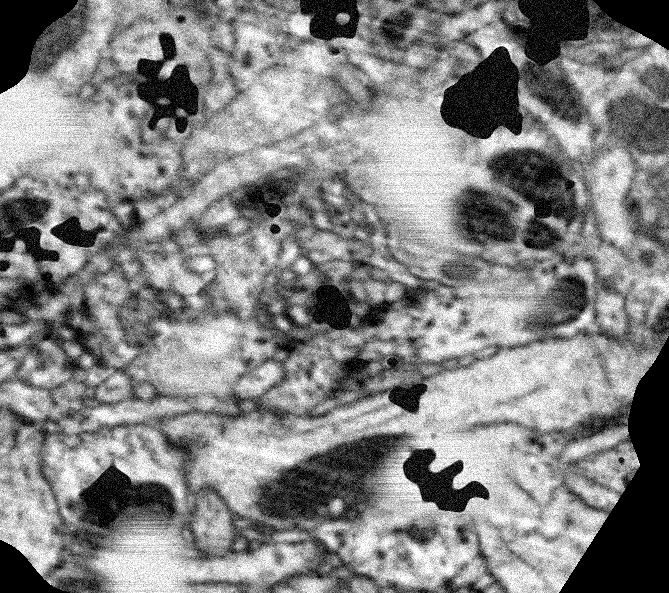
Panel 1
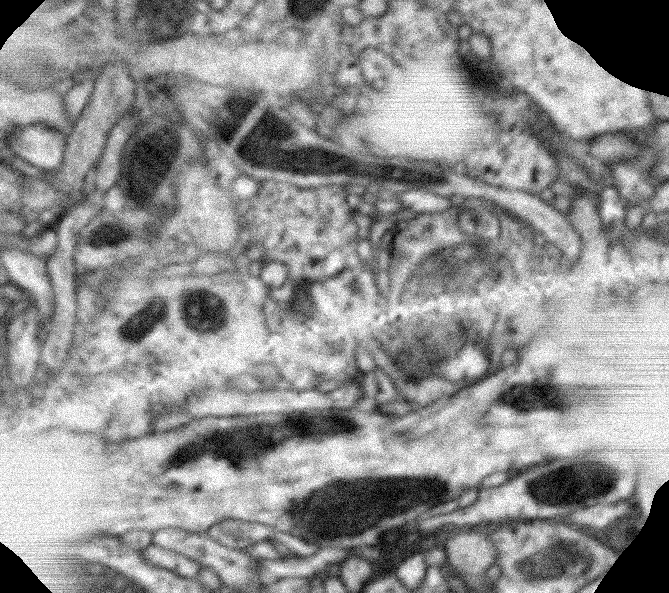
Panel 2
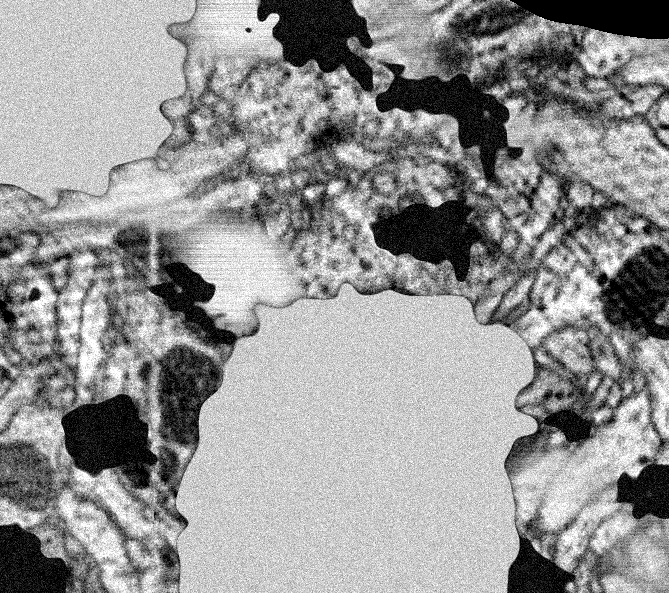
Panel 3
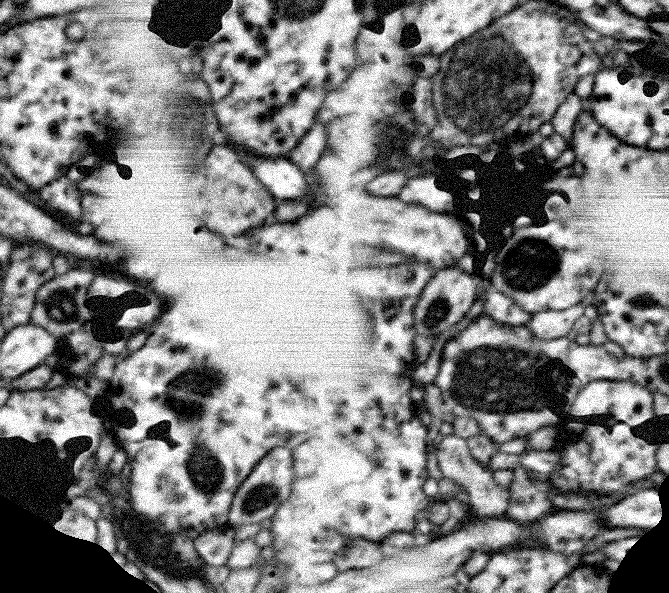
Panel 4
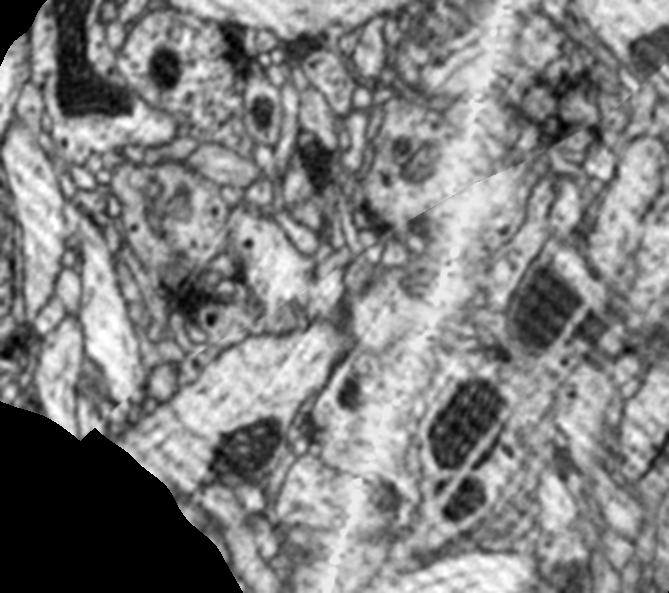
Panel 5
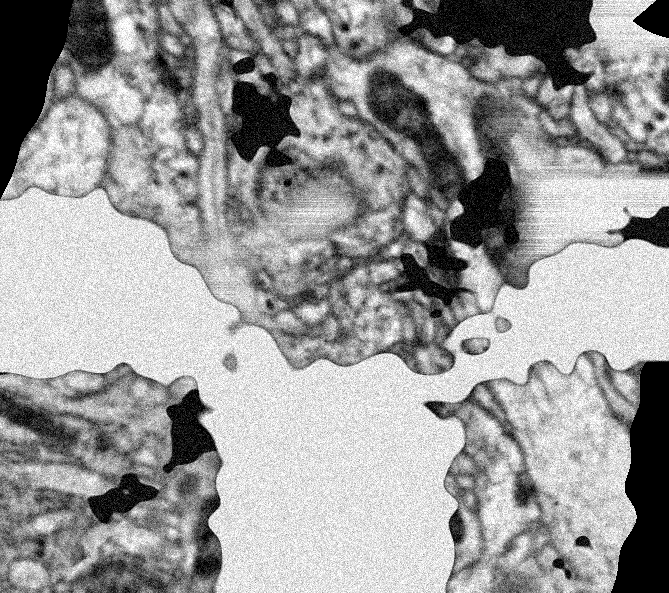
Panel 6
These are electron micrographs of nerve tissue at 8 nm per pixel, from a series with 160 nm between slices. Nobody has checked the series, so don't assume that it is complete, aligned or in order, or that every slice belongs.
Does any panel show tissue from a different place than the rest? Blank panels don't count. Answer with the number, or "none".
4

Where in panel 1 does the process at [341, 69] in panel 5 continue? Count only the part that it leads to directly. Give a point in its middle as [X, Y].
[45, 367]

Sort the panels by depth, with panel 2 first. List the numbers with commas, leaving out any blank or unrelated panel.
2, 6, 1, 3, 5

